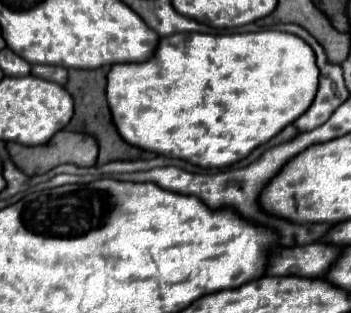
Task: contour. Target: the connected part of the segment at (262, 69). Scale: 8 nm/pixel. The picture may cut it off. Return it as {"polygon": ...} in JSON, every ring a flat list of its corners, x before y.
{"polygon":[[186,32,160,38,154,56,146,62,114,64,106,80,112,122,124,142,168,158,186,160,200,168,226,168,246,158,256,146,268,142,312,104,318,88,318,68,312,48,286,32]]}

